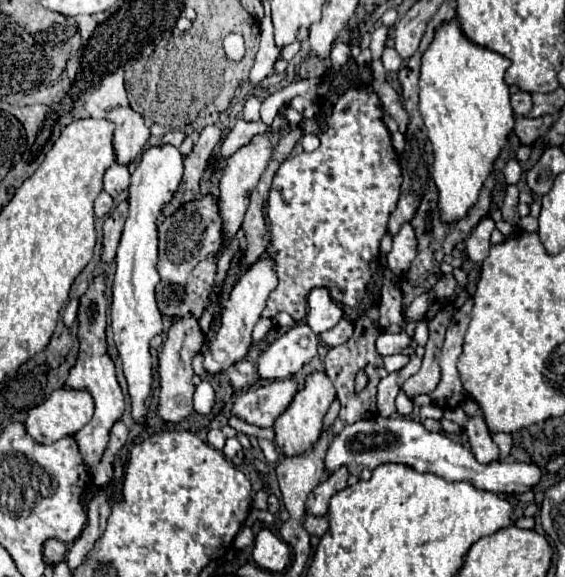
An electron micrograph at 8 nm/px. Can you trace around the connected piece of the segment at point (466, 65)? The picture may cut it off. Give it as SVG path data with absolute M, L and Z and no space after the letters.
M456 20L436 32L434 42L422 56L420 114L434 148L432 178L438 188L438 210L444 224L462 220L474 208L494 160L514 128L510 92L504 84L508 66L508 58L472 44Z

